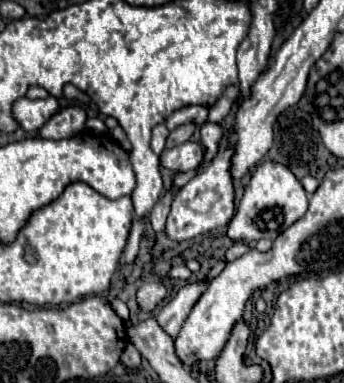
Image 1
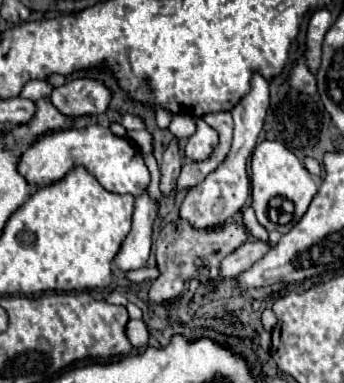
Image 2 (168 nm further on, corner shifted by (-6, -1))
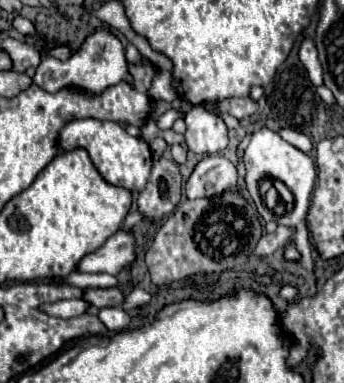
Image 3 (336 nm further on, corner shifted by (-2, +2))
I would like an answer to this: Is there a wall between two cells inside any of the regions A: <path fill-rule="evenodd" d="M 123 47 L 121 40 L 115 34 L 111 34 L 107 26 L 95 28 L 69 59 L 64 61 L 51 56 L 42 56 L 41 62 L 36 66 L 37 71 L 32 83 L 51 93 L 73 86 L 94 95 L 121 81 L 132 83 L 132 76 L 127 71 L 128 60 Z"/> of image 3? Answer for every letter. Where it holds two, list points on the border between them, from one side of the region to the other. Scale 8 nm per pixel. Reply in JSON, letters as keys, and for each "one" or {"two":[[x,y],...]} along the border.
{"A":"one"}

